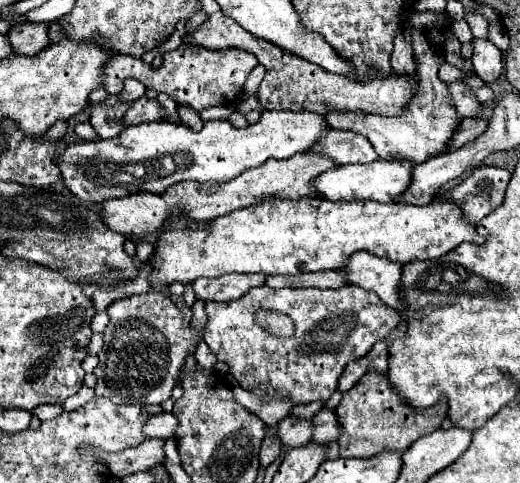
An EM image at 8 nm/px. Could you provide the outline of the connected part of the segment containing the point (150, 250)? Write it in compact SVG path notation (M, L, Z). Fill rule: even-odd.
M130 236L128 239L136 244L136 256L138 259L143 262L148 261L154 253L154 247L149 242L140 240L134 236Z

